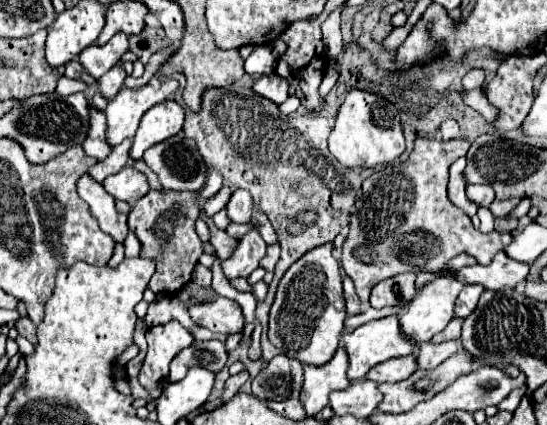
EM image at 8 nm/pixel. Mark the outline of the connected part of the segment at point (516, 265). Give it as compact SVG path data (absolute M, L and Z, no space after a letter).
M498 252L494 260L488 266L468 266L456 272L456 280L462 284L480 284L486 290L502 290L502 288L514 288L518 282L522 282L530 272L528 264L510 260L504 252Z

